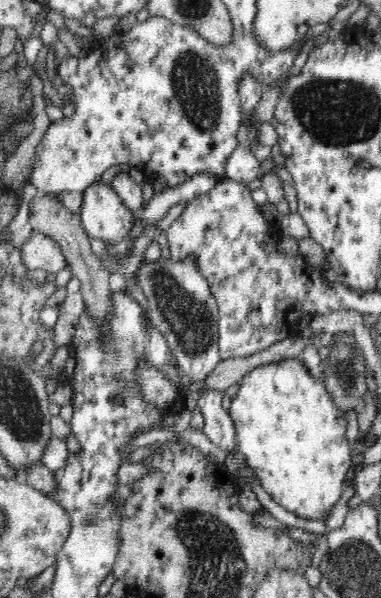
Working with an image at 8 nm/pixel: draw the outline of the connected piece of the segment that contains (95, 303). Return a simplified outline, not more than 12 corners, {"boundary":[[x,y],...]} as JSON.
{"boundary":[[38,193],[33,230],[58,243],[80,280],[96,339],[111,345],[111,278],[81,216]]}

